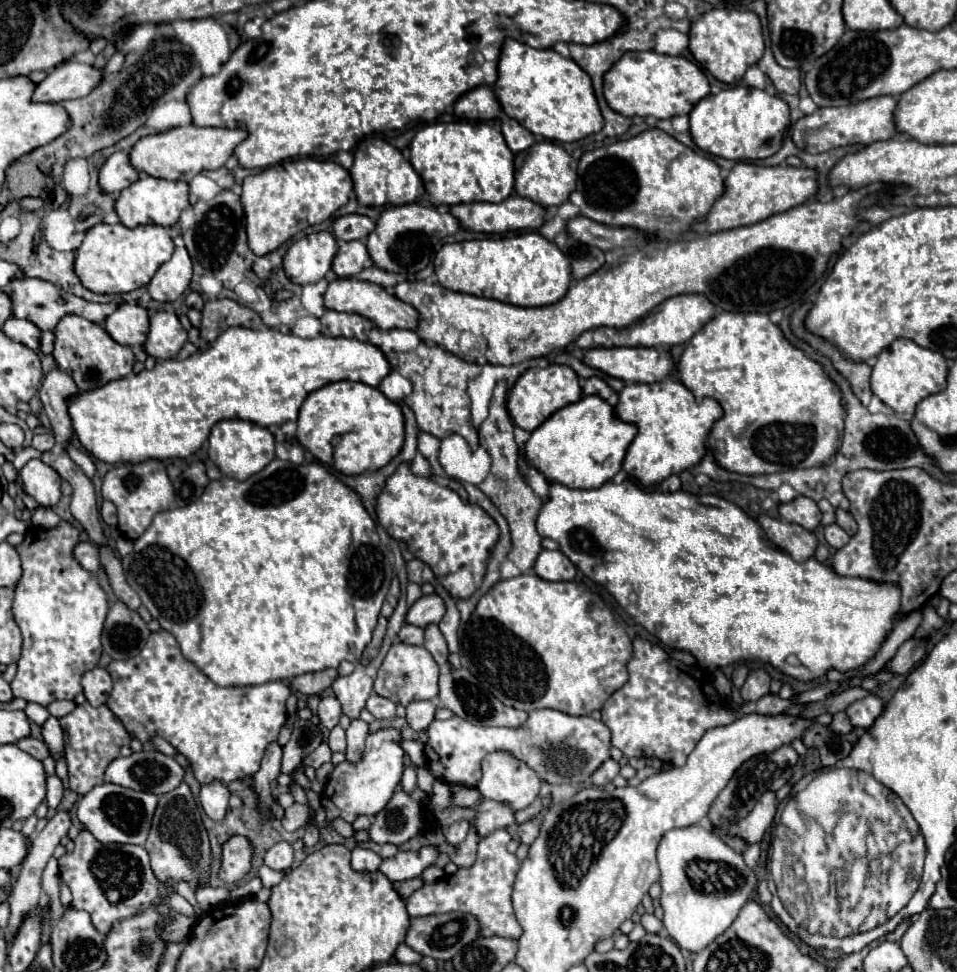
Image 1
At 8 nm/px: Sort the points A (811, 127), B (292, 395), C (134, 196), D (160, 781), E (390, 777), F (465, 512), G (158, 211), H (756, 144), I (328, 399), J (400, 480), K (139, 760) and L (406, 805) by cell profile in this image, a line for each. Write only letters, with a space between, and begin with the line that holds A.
A
B
C G
D K
E
F J
H
I
L

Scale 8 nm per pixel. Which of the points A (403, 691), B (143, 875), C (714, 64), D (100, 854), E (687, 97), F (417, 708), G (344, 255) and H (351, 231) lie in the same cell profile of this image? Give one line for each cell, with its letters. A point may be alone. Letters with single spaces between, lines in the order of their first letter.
A
B D
C
E
F
G
H

